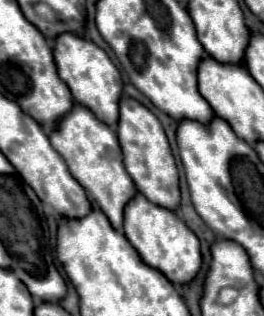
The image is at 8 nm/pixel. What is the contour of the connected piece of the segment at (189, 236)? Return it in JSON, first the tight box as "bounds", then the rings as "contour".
{"bounds":[124,193,202,283],"contour":[[[136,193],[124,207],[124,235],[140,253],[142,261],[164,273],[172,283],[186,283],[200,271],[202,255],[198,237],[174,211],[150,203],[142,193]]]}

